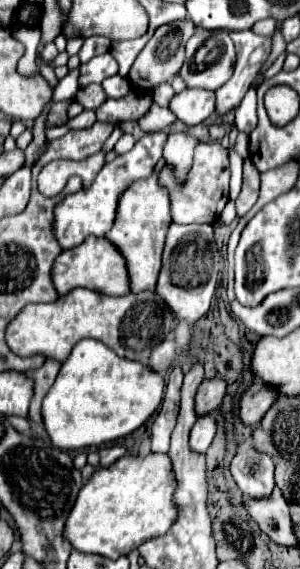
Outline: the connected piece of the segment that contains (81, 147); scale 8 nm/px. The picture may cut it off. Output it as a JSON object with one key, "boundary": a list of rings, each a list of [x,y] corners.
{"boundary":[[[95,122],[87,130],[71,130],[63,138],[53,140],[47,152],[33,164],[33,182],[41,168],[51,160],[85,160],[87,156],[99,152],[115,126],[117,124],[111,122]]]}

